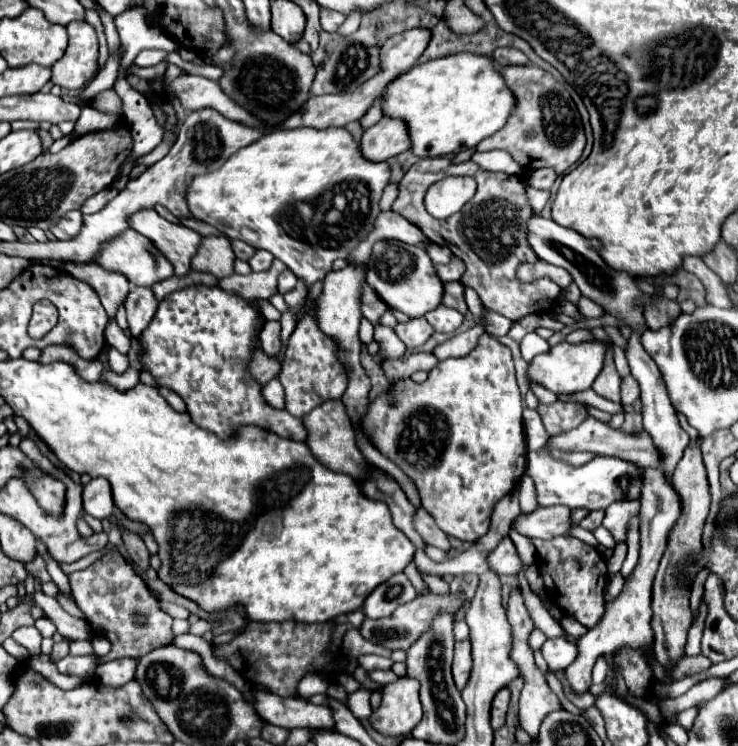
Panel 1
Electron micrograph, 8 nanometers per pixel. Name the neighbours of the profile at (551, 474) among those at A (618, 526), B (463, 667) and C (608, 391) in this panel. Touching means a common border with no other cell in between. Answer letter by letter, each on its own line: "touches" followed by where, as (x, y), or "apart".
A: touches (622, 500)
B: apart
C: apart

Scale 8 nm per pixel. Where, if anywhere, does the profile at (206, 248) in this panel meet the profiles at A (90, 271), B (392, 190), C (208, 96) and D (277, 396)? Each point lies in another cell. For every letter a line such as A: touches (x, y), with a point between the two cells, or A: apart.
A: apart
B: apart
C: apart
D: apart

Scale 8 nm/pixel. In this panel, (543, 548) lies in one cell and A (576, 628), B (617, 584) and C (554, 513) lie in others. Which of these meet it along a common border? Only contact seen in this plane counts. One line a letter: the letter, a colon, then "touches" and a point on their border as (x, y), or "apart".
A: touches (576, 620)
B: touches (604, 590)
C: touches (548, 539)

